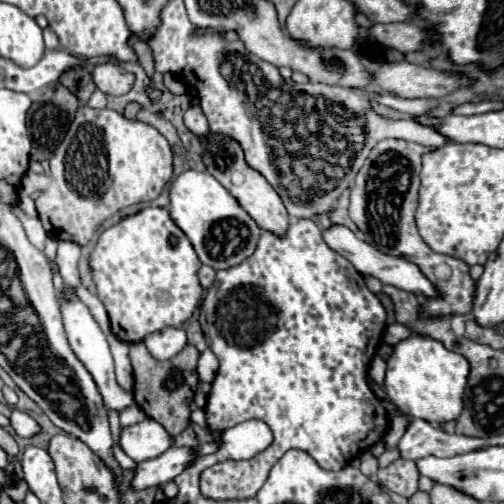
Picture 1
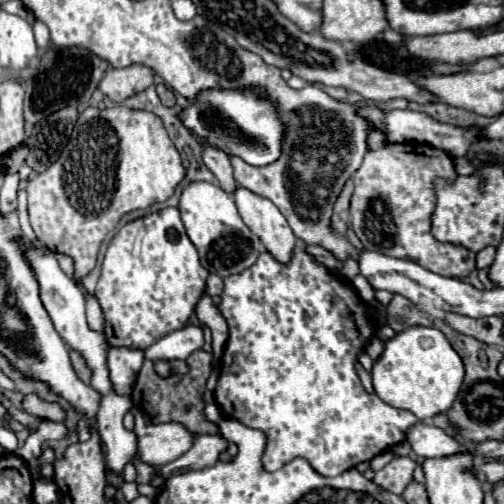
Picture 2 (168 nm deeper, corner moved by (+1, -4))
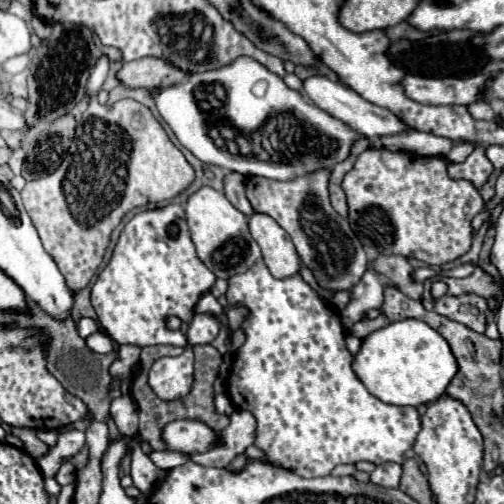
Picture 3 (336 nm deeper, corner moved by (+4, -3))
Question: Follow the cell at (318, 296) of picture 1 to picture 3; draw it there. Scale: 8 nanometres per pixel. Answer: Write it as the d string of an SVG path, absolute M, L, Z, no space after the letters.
M259 259L247 273L241 273L241 275L235 275L229 279L229 289L227 289L227 301L229 305L235 305L235 303L241 303L245 307L249 307L251 315L245 319L245 323L241 325L247 333L247 341L243 343L243 347L235 353L235 361L233 361L233 367L231 367L231 375L229 375L229 381L227 381L227 393L235 405L235 409L247 409L255 415L257 419L257 441L255 445L259 449L263 449L269 457L271 463L279 463L287 469L293 469L297 475L301 477L323 477L323 475L329 475L331 469L335 465L341 465L341 463L357 463L357 461L369 461L369 463L375 463L375 465L383 465L383 463L401 463L405 459L405 453L413 447L415 443L415 437L421 429L419 421L419 413L415 407L397 407L397 405L387 405L383 401L379 401L377 397L373 397L365 385L355 377L353 369L351 369L351 361L353 361L353 355L347 351L347 345L345 345L345 329L339 321L339 315L335 309L327 307L319 295L301 279L301 275L295 275L295 277L287 277L287 279L275 279L271 277L267 265Z

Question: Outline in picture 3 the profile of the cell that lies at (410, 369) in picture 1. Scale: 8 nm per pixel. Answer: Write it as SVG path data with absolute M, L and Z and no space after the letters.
M403 319L373 331L353 357L353 371L371 395L391 405L425 405L441 397L457 373L447 341L419 319Z

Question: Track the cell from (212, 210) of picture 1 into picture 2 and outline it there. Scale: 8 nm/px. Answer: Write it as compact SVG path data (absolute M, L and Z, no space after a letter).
M190 182L180 196L178 210L188 232L188 238L198 250L200 264L216 276L230 276L250 268L260 254L260 238L242 222L236 204L218 184Z

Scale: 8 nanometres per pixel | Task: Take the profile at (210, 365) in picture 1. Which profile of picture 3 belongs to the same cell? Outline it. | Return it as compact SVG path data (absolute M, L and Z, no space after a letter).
M205 293L199 303L197 303L197 311L199 313L211 313L211 315L221 315L223 313L223 307L219 305L219 301L211 295L211 293Z

